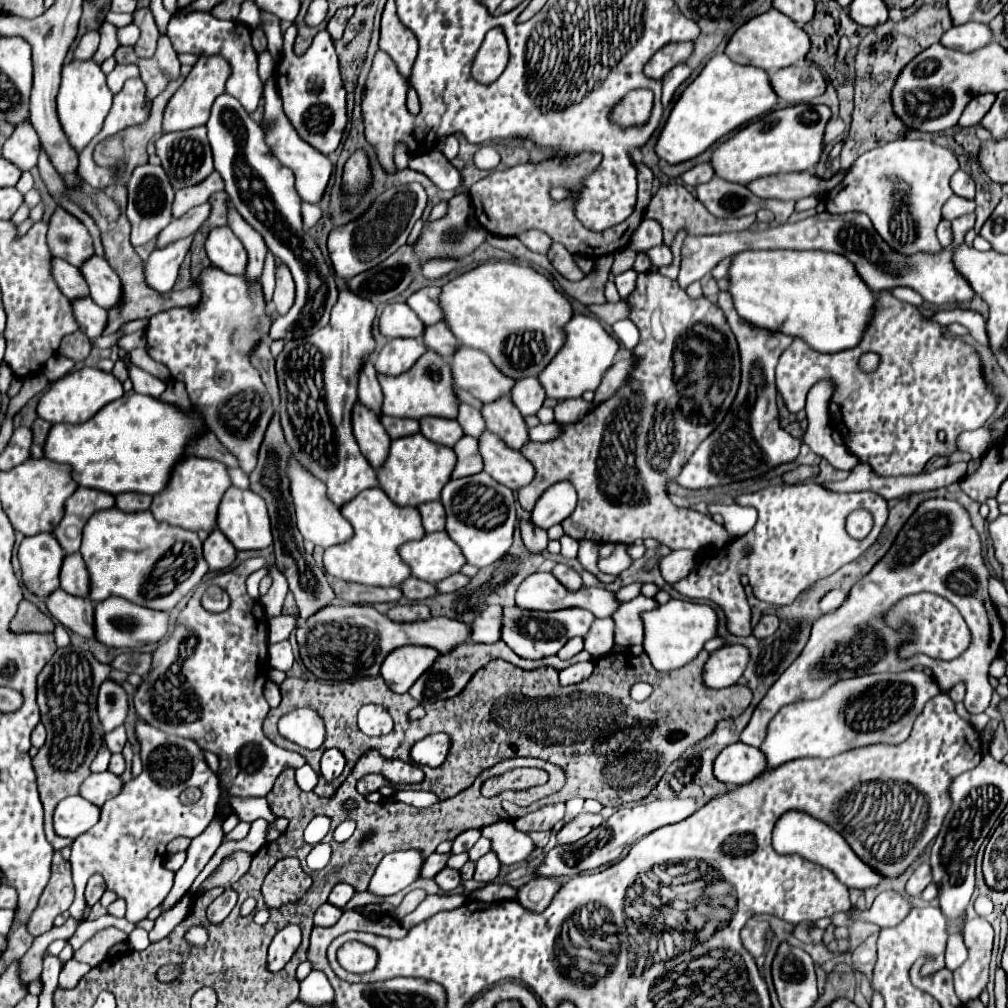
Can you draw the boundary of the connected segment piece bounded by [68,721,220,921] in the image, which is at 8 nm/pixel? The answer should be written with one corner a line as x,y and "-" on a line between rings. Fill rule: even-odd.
138,721
136,733
142,747
144,765
142,773
136,779
124,785
122,777
104,771
92,773
80,787
80,795
90,803
102,807
102,813
100,821
90,831
78,835
78,839
74,839
72,843
70,863
75,899
68,911
74,919
80,919
84,909
86,881
92,875
102,875
106,887
126,901
126,919
142,921
154,907
162,903
162,899
166,899
174,883
175,873
164,867
166,845
176,837
198,837
216,811
216,803
220,797
218,777
210,771
204,761
202,749
192,739
170,739
170,735
144,721
-
186,787
200,787
200,801
196,801
194,805
182,805
178,801
178,795

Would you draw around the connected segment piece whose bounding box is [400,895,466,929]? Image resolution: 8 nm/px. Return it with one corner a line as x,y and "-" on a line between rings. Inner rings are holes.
428,895
410,915
406,915
400,923
410,929
414,925
418,925
420,921
424,921
426,917
432,917
434,913
440,913
444,909
456,909
460,905
466,903
464,895

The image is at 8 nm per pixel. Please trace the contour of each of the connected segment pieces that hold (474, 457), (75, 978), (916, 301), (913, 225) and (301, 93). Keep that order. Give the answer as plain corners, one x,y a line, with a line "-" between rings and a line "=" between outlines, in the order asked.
462,437
456,447
454,447
456,455
458,455
458,463
452,471
452,479
460,479
460,477
468,477
474,473
480,473
484,469
482,463
482,455
478,451
478,441
474,437
=
70,959
64,967
62,967
62,973
60,973
60,987
76,987
78,985
78,981
80,981
80,977
82,975
86,975
88,971
90,971
92,967
90,965
86,965
86,963
78,963
78,961
74,961
74,959
=
896,287
896,289
892,289
892,295
894,295
896,299
900,299
900,301
906,301
906,303
916,305
916,307
920,307
922,301
924,301
914,289
908,289
908,287
=
890,141
854,161
842,183
832,191
828,211
866,213
882,239
900,253
912,255
916,251
938,251
942,245
938,243
934,231
942,221
942,205
950,199
950,195
954,195
950,177
958,169
960,165
954,153
934,141
=
294,25
284,31
284,49
276,69
276,87
284,103
284,111
292,125
296,127
298,135
306,143
310,143
324,155
330,155
340,145
340,139
348,125
346,89
340,77
334,41
330,39
330,33
324,29
314,37
310,49
302,57
294,55
292,45
294,45

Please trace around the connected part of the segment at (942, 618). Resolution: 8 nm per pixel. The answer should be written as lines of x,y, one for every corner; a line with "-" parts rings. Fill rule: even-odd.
918,593
918,595
904,597
902,601
898,601
890,609
890,613
886,615
886,621
892,627
900,627
902,621
910,621
914,625
914,629
916,629
916,639
912,643
906,643
900,649
902,657
910,657
914,653
926,653
926,655
930,655
934,659
954,659
970,643
968,625
964,623
958,609
950,601
946,601
946,599
942,599
940,595
934,595
934,593

